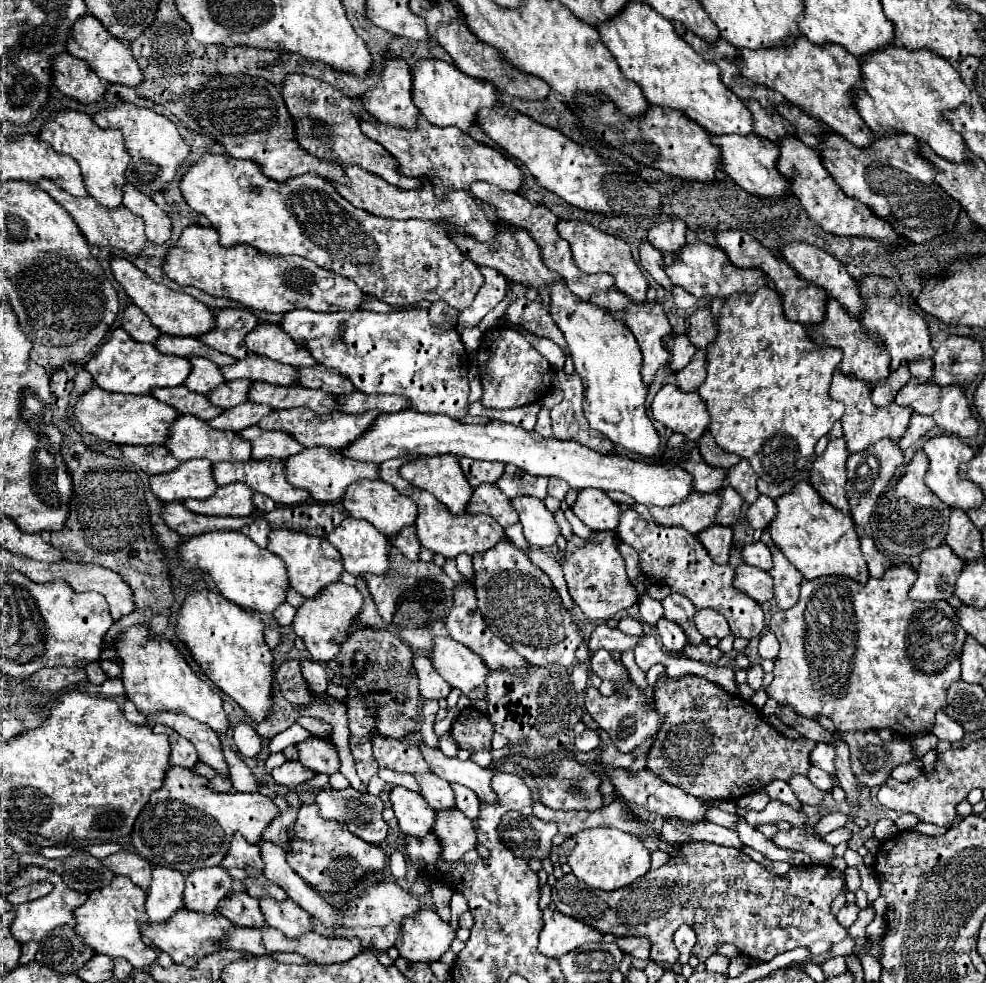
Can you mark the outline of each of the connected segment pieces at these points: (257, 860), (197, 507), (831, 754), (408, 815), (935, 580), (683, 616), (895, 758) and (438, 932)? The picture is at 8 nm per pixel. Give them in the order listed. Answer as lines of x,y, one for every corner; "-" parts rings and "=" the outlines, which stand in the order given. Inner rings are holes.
234,835
232,839
232,847
226,855
226,859
222,861
222,867
228,871
232,867
256,867
256,869
264,869
264,861
260,855
260,847
250,845
242,835
=
230,483
224,487
218,487
216,495
204,501
198,499
186,499
184,507
202,513
202,515
232,515
232,517
246,517
252,515
254,503
252,503
254,491
244,483
=
816,743
814,751
810,753
810,761
812,765
828,771
828,773
834,773
836,767
834,767
834,759
836,759
836,749
828,743
=
392,787
390,803
404,835
422,839
432,833
432,827
436,823
436,811
428,807
422,795
416,795
406,787
=
944,543
936,549
928,549
920,555
918,579
910,589
910,597
916,601
946,601
956,591
956,581
964,569
952,549
=
672,593
672,595
668,595
662,601
662,607
664,607
664,615
684,629
690,645
698,645
698,643
706,641
694,627
694,613
696,613
696,609
690,603
690,599
686,599
684,595
=
848,731
842,733
842,739
850,745
850,765
856,779
868,787
880,787
894,767
918,759
910,741
882,741
876,731
=
422,909
418,915
408,917
396,939
400,957
412,963
438,961
454,941
456,931
450,923
442,921
436,911

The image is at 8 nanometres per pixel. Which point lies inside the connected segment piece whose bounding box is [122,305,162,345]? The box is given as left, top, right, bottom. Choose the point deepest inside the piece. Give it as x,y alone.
135,322

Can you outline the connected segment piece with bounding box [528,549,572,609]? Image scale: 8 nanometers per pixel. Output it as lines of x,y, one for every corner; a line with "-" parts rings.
530,549
528,551
528,557
532,559
532,563
536,563
550,577
552,585
556,587
556,591
562,597
562,603
568,609
572,609
572,599
570,599
568,589
566,589
566,581
564,581
564,575
562,575
562,567
556,563
556,559
552,555
548,555
546,551
542,551
542,549

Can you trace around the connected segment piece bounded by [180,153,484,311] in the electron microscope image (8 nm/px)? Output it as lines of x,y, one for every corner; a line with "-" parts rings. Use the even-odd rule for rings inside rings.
208,153
188,169
188,173
182,177
180,189
186,203
212,223
224,247
252,245
266,255
300,255
314,261
322,269
354,281
362,293
390,305
406,307
426,299
430,303
446,301
450,307
462,311
472,303
484,283
480,269
466,255
462,255
462,251
452,243
452,239
448,239
448,235
444,235
444,231
438,231
436,223
420,223
420,219
396,221
368,215
368,211
360,211
348,203
328,181
320,179
318,175
300,175
296,179
288,179
288,183
274,183
262,175
252,161

